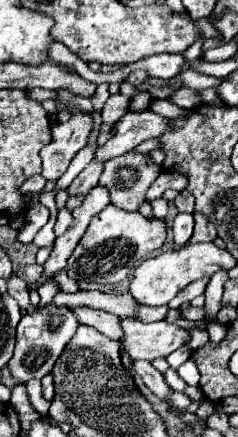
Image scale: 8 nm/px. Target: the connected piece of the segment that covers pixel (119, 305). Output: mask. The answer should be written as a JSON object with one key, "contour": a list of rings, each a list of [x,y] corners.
{"contour":[[[78,291],[74,295],[68,293],[58,293],[54,297],[54,303],[60,307],[66,305],[88,305],[94,309],[104,309],[110,311],[118,317],[134,317],[136,315],[136,303],[132,301],[130,293],[124,295],[110,295],[110,293],[100,293],[100,291]]]}

